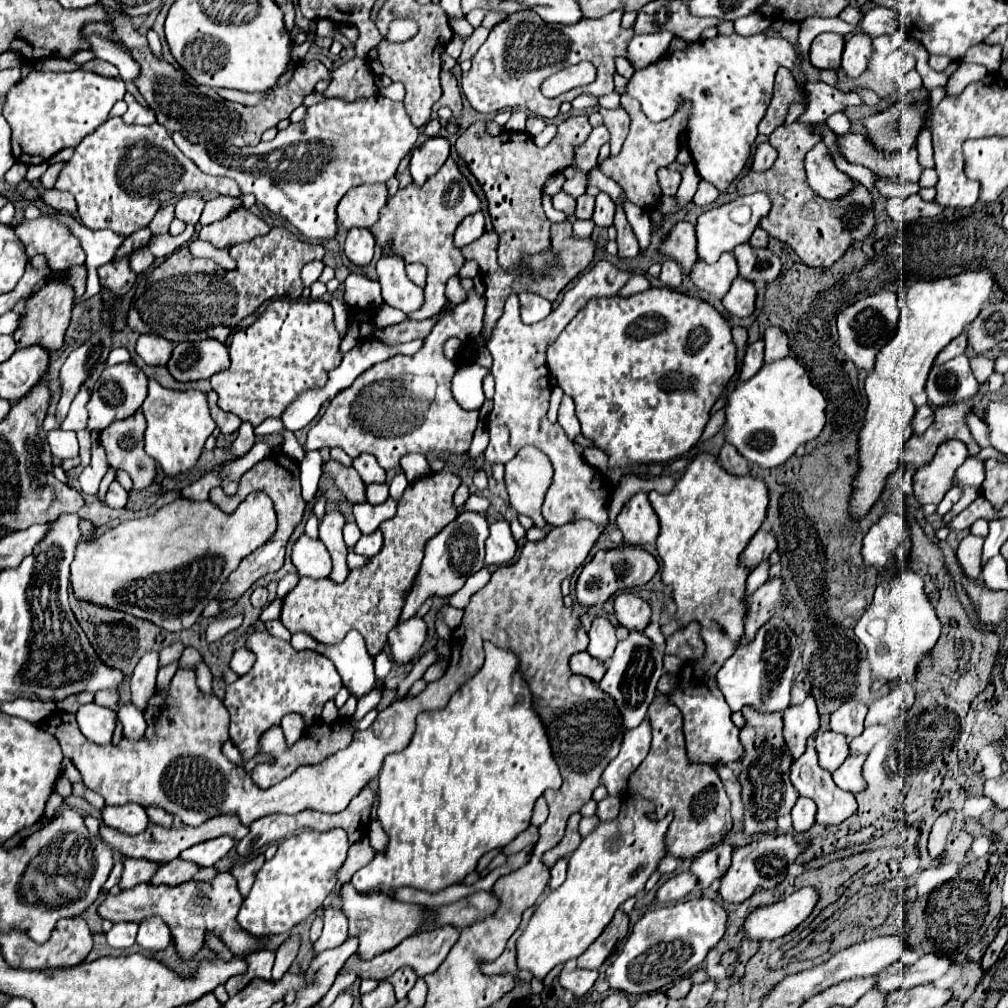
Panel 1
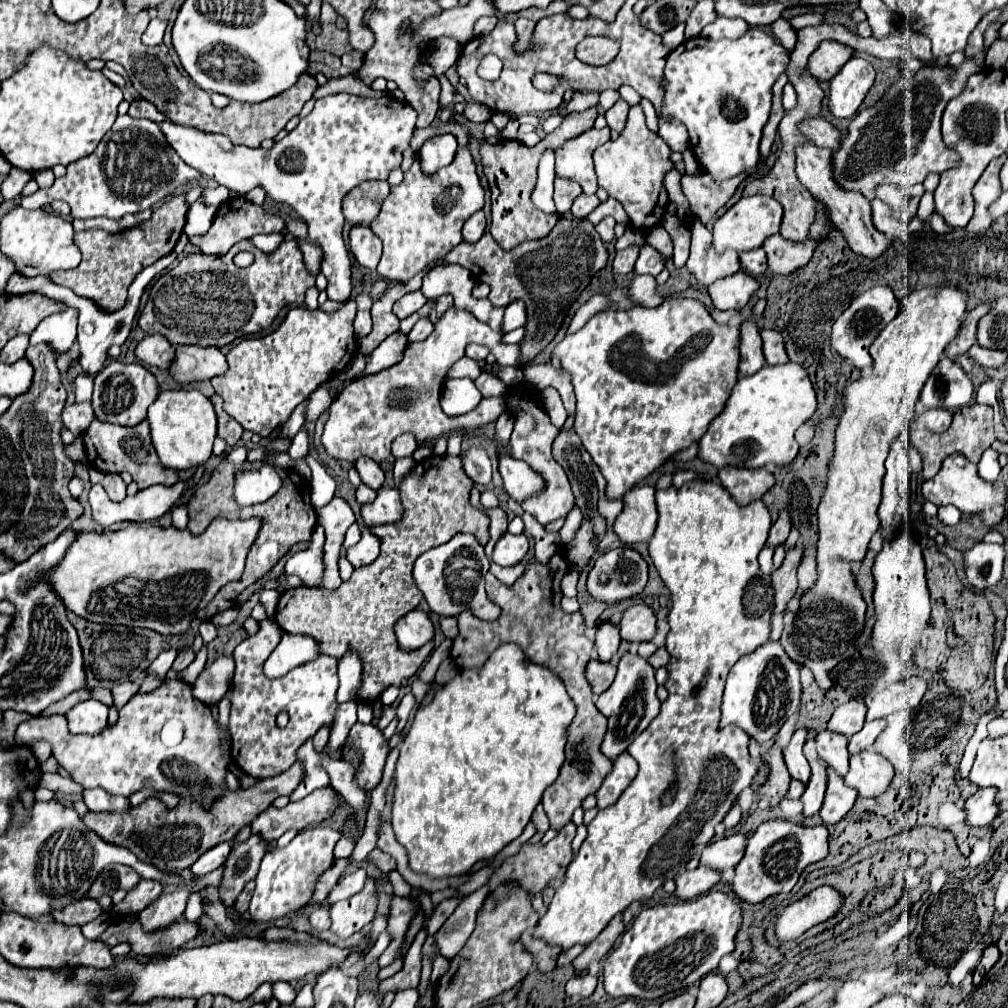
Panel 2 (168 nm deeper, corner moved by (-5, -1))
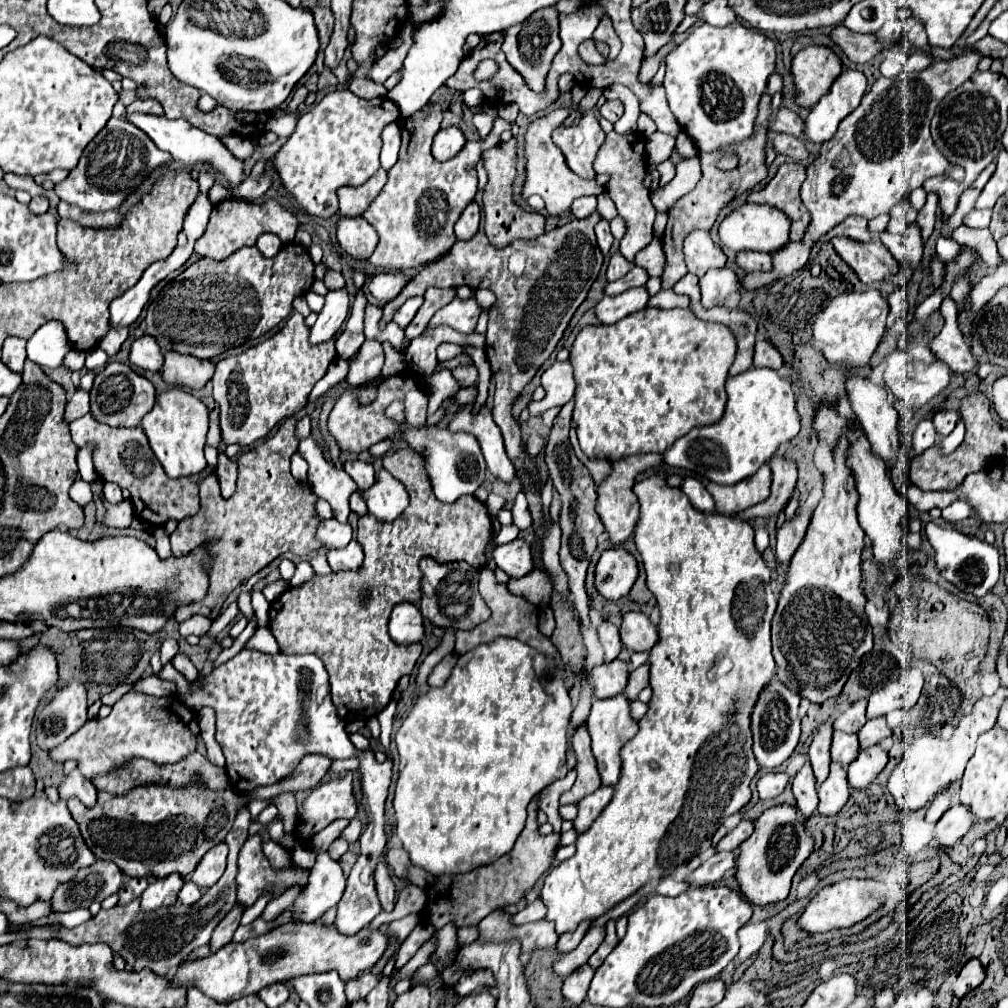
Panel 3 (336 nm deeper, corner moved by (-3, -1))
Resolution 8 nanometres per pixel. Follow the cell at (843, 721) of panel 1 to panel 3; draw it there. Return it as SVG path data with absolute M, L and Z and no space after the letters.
M858 700L854 702L836 722L834 722L834 728L836 730L842 730L842 732L858 732L860 726L864 726L866 722L866 700Z

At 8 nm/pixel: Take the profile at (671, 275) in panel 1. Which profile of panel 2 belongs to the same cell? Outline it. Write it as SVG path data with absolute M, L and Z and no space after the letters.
M648 242L640 248L640 256L636 262L634 272L636 274L650 274L650 276L658 276L664 270L664 258L660 256L660 252L656 248L652 248Z

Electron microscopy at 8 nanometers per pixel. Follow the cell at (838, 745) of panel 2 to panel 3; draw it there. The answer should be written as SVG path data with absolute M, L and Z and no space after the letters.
M834 730L832 736L832 760L840 762L844 768L856 760L858 754L858 738L856 734L846 734L840 730Z

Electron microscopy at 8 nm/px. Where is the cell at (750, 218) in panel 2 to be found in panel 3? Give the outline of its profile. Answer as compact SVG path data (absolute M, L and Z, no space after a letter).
M744 204L738 210L734 210L722 224L720 224L720 242L722 246L740 252L740 250L756 250L756 252L768 252L774 254L782 250L788 244L792 222L784 212L780 212L774 206L762 206L762 204Z

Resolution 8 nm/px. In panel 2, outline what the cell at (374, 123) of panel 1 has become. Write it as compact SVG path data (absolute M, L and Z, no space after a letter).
M334 94L318 98L314 110L270 150L236 146L222 134L206 134L190 126L172 124L170 120L164 120L160 128L178 156L204 176L240 194L262 186L274 202L292 206L308 224L310 242L324 250L322 274L328 278L328 298L342 302L352 292L350 258L342 238L342 198L366 180L388 180L388 174L402 164L402 154L410 146L416 118L418 114L410 104L390 96L376 100Z

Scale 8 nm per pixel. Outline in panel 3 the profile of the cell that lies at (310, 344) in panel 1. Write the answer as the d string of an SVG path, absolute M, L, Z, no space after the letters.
M294 312L286 326L272 338L238 356L220 360L212 376L212 398L220 406L222 444L240 444L242 448L248 448L256 440L266 438L280 420L300 412L306 406L314 384L326 374L334 358L334 340L312 346L308 342L308 326L304 324L304 316Z

